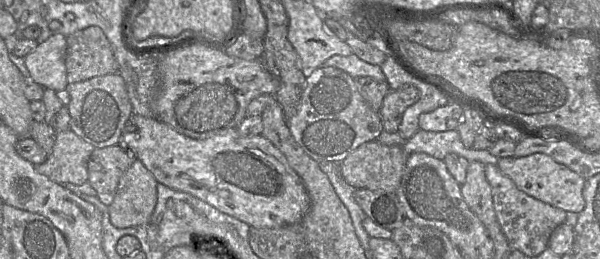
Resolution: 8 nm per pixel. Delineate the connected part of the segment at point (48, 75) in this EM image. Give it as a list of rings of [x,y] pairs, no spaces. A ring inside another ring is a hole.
[[[59,33],[38,44],[24,57],[31,79],[43,88],[53,89],[56,92],[65,90],[68,85],[66,50],[66,37]]]

